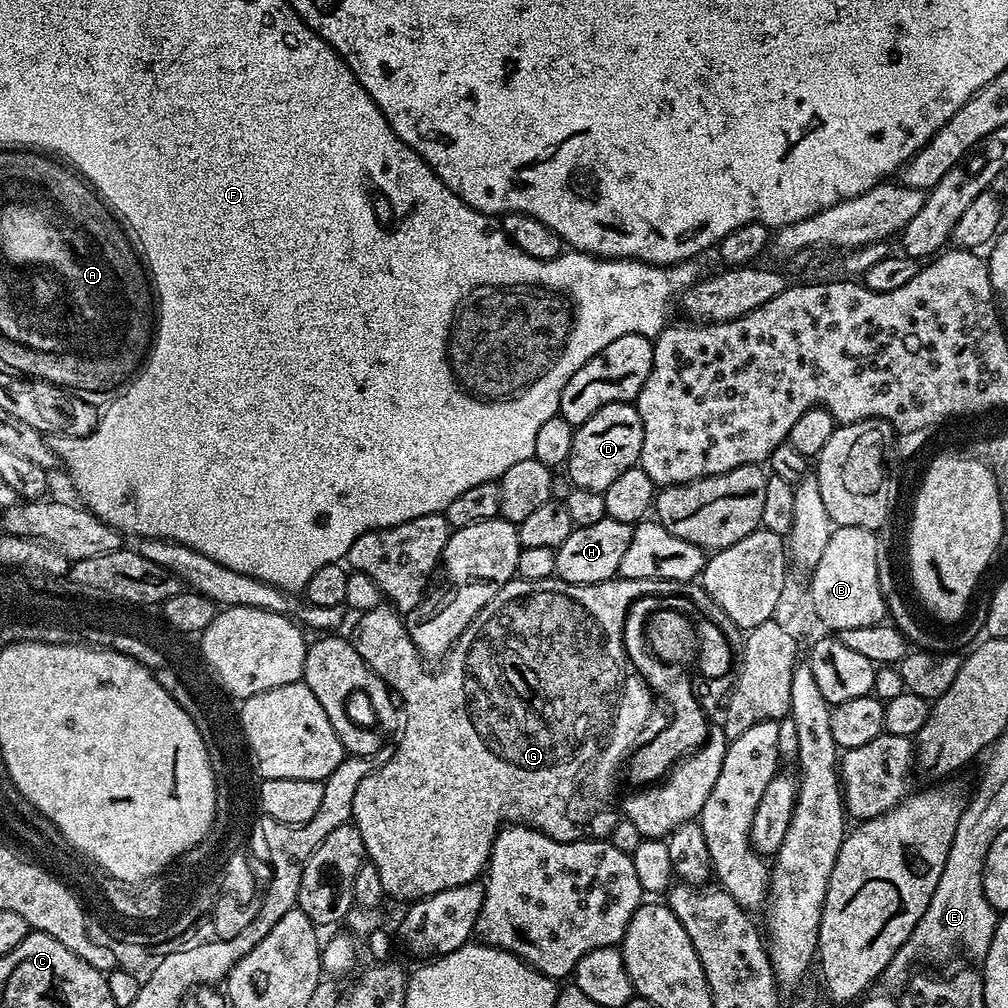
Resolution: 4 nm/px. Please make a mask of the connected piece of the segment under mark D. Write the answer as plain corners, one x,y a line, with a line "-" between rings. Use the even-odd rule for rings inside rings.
635,403
607,404
602,406
585,424
579,425
574,434
574,446
570,454
566,471
577,488
603,493
610,482
615,482
622,470
633,467
640,459
642,450
642,418

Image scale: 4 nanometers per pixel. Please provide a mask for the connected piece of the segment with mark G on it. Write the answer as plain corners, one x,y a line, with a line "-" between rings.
514,578
506,586
502,586
502,590
498,590
498,594
494,594
490,603
470,621
464,633
457,638
449,650
448,655
443,657
439,665
441,668
437,672
431,672
427,668
429,665
425,657
420,655
420,651
416,649
410,638
407,623
391,604
381,602
378,606
374,606
374,610
366,610
355,617
356,629
350,633
352,645
358,650
362,662
366,662
370,670
378,674
378,678
388,685
402,705
400,745
397,746
396,753
381,768
373,767
368,776
362,778
361,785
354,793
352,807
351,823
355,824
362,834
365,857
378,870
378,878
382,878
385,897
392,899
393,896
396,900
413,902
477,879
489,867
492,843
496,840
496,833
505,827
506,822
519,822
527,824
529,828
538,828
555,840
576,840
576,828
568,824
567,816
564,815
564,809
568,804
568,792
572,792
572,772
576,772
576,768
580,768
580,764
584,764
584,760
592,756
592,748
596,748
596,740
600,740
600,732
604,732
604,724
608,724
608,704
614,704
612,692
616,692
616,684
620,684
620,672
630,672
627,650
624,649
623,644
623,628
628,608
643,596
666,597
673,594
683,594
687,603
692,608
696,607
704,615
702,617
705,621
716,624
718,630
725,635
726,642
732,647
733,653
743,653
745,629
739,628
737,624
730,622
730,618
726,618
718,602
714,602
714,598
706,594
703,584
690,580
674,582
673,580
613,578
597,584
571,584
559,578
551,580

